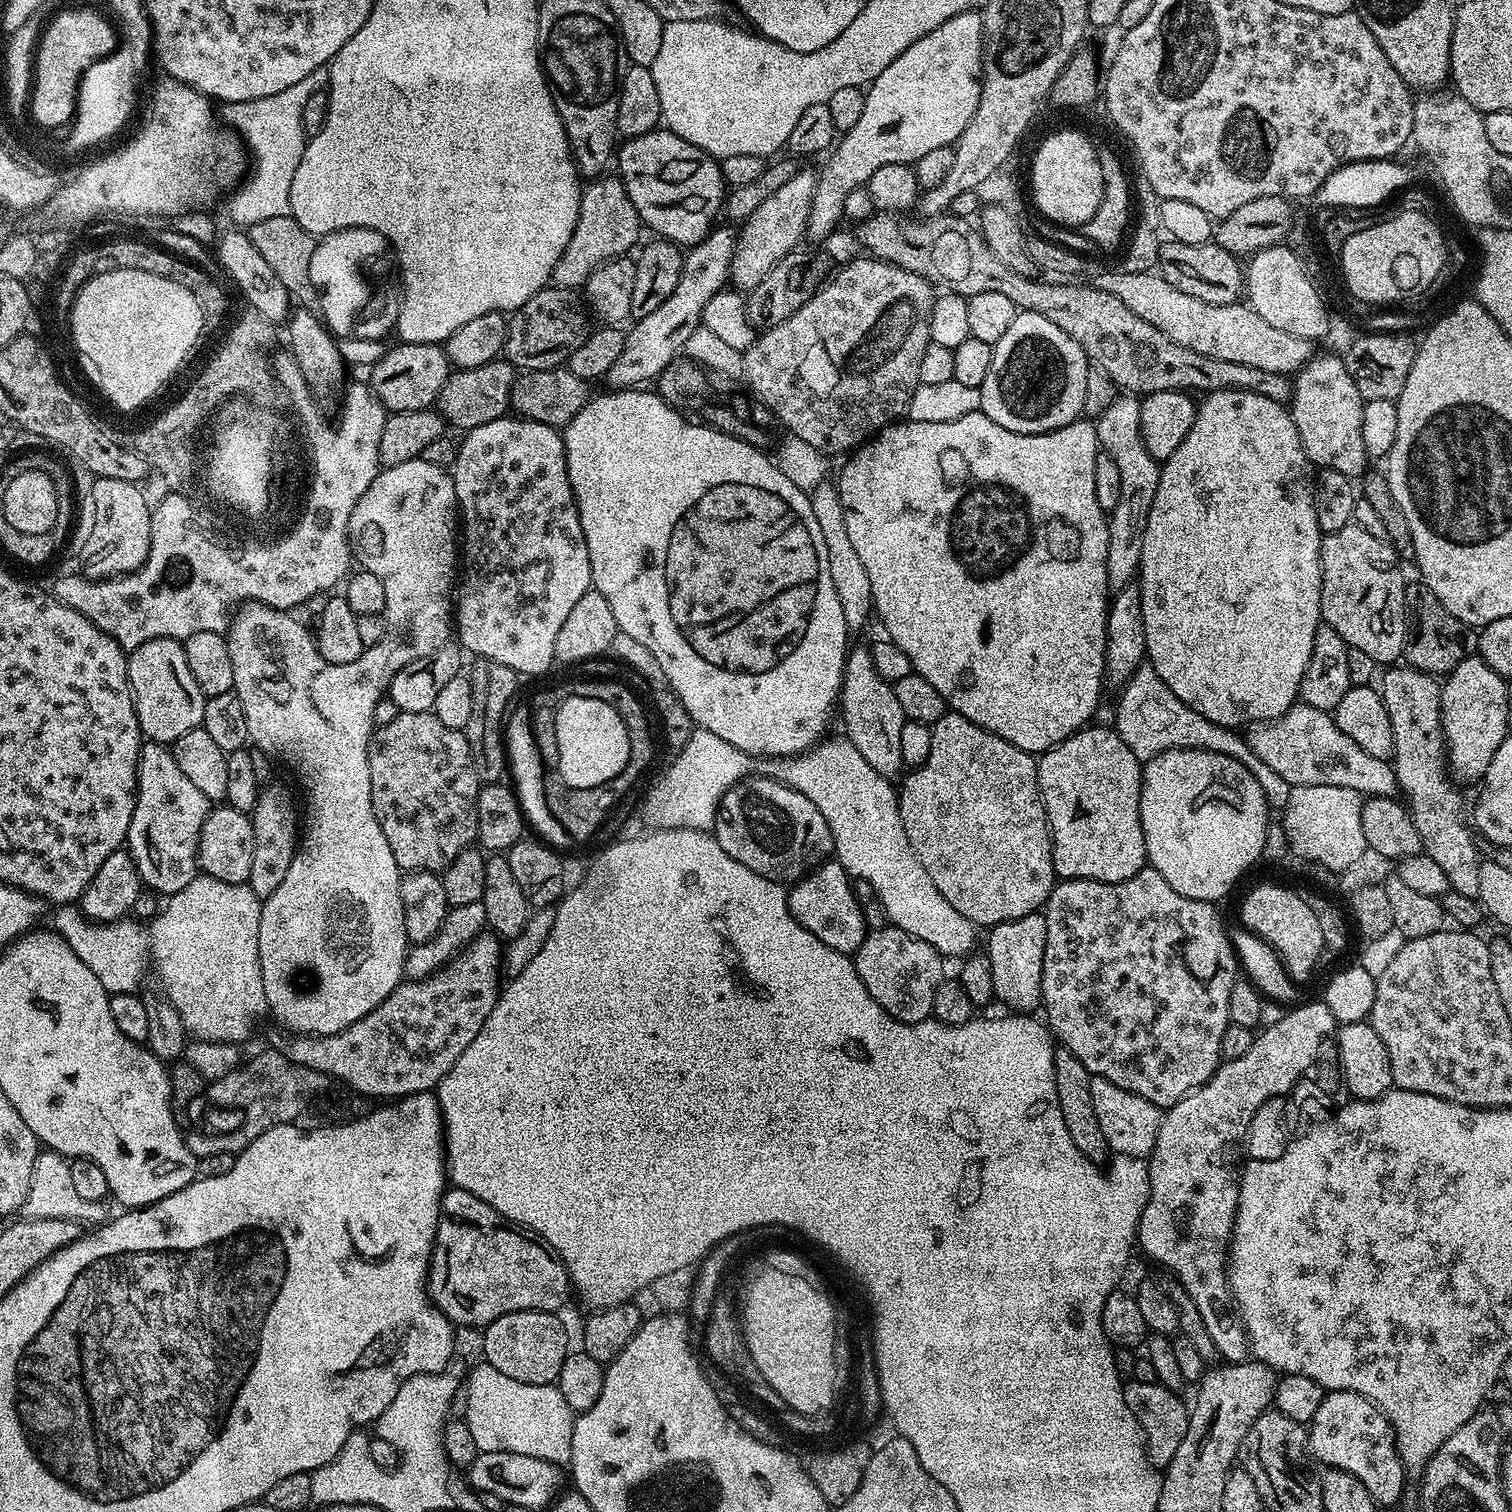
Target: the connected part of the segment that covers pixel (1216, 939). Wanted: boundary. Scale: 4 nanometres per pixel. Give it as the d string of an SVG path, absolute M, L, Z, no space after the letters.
M1145 866L1138 874L1134 874L1134 878L1126 878L1122 882L1114 882L1113 884L1098 882L1097 880L1060 880L1053 888L1047 904L1042 909L1042 914L1046 918L1046 954L1044 955L1044 969L1042 970L1040 999L1042 1001L1042 1012L1048 1015L1047 1027L1062 1047L1070 1050L1070 1054L1074 1054L1074 1058L1078 1058L1078 1062L1082 1062L1082 1066L1086 1066L1086 1070L1093 1076L1106 1078L1110 1082L1114 1082L1114 1086L1122 1086L1122 1090L1130 1090L1130 1094L1138 1094L1142 1098L1146 1098L1146 1102L1154 1102L1162 1110L1172 1108L1183 1096L1188 1096L1195 1088L1203 1086L1222 1063L1221 1048L1223 1036L1230 1025L1230 990L1234 990L1234 982L1238 979L1238 959L1232 941L1229 939L1229 929L1224 928L1224 920L1220 917L1220 912L1216 908L1219 907L1207 900L1185 898L1182 894L1178 894L1178 890L1174 890L1174 886L1170 886L1170 882L1166 882L1166 878L1162 878L1162 874L1158 874L1158 870Z

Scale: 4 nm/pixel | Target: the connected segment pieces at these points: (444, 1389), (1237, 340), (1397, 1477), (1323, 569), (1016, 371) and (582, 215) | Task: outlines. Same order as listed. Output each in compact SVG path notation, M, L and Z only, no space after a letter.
M456 1366L402 1382L402 1390L394 1394L394 1402L375 1420L375 1435L386 1442L396 1440L396 1446L400 1444L400 1448L408 1448L408 1452L440 1452L444 1449L444 1426L450 1416L451 1400L461 1388L462 1372L460 1376Z
M1104 272L1097 280L1094 280L1095 287L1101 288L1104 292L1114 294L1114 298L1122 298L1125 306L1130 306L1138 318L1146 318L1154 330L1162 330L1166 338L1178 342L1178 346L1186 346L1186 350L1194 350L1198 354L1206 354L1210 358L1222 358L1222 362L1242 362L1242 366L1258 366L1258 370L1270 370L1274 374L1288 376L1295 374L1304 367L1304 364L1312 359L1314 355L1313 341L1306 338L1298 338L1294 334L1286 334L1286 330L1274 330L1262 314L1258 314L1244 302L1234 304L1211 304L1202 302L1202 298L1194 298L1194 294L1182 294L1166 278L1151 272Z
M1328 1392L1310 1421L1307 1447L1312 1448L1313 1458L1321 1460L1321 1465L1354 1474L1370 1490L1377 1505L1399 1505L1403 1501L1406 1473L1396 1451L1392 1425L1362 1394Z
M1355 522L1342 530L1327 533L1320 542L1320 619L1334 626L1347 642L1349 649L1357 648L1376 660L1377 665L1392 666L1403 657L1404 641L1408 639L1409 623L1404 615L1404 585L1406 577L1400 573L1398 553L1387 540L1374 538Z
M1017 311L1014 322L1010 322L1010 330L1006 330L1006 334L1002 334L1002 338L998 338L998 342L992 345L992 357L990 358L990 374L986 374L986 382L982 382L980 389L980 411L984 412L993 420L998 422L998 426L1006 426L1006 430L1011 432L1021 432L1022 434L1042 434L1043 432L1053 432L1059 428L1065 428L1066 425L1072 424L1075 420L1081 419L1084 411L1084 399L1086 398L1086 378L1090 361L1088 355L1082 350L1082 346L1078 346L1078 342L1074 342L1074 338L1070 338L1062 330L1058 330L1058 326L1054 326L1054 322L1050 322L1050 318L1042 318L1042 314L1037 312Z
M605 174L589 184L592 185L589 188L587 185L580 194L580 209L574 234L570 234L570 242L566 242L562 258L558 258L552 268L551 283L558 288L579 289L592 272L609 261L623 257L623 252L630 251L632 247L635 249L636 239L642 233L640 215L638 210L634 210L634 202L630 202L619 175Z

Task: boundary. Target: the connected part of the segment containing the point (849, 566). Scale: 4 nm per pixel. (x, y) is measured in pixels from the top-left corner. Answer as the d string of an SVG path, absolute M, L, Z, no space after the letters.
M830 483L820 484L811 493L810 499L814 518L818 518L818 526L822 529L822 538L826 542L826 554L830 558L830 578L834 578L834 590L838 590L838 602L842 602L842 615L846 618L849 630L860 628L873 615L872 591L870 577L866 575L866 566L858 558L854 545L850 543L850 534L846 531L844 507L840 501L840 493Z

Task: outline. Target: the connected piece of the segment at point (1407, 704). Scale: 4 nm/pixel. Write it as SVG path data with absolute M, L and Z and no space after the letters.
M1392 666L1385 671L1388 673L1384 676L1382 687L1386 714L1390 714L1394 730L1392 754L1399 791L1402 796L1404 792L1406 807L1412 813L1414 827L1424 847L1423 855L1434 858L1434 862L1442 866L1451 891L1479 897L1482 855L1476 849L1477 837L1469 821L1468 824L1464 821L1464 800L1452 785L1454 780L1450 775L1442 726L1441 681L1417 668L1400 667Z

